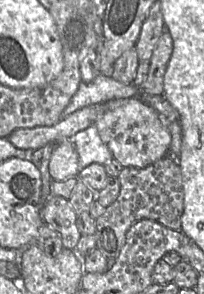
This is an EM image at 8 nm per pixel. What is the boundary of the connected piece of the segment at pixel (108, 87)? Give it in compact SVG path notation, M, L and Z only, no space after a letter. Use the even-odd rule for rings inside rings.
M100 75L90 83L81 82L77 92L62 113L62 118L88 105L115 99L134 98L143 92L134 84L122 84L113 77Z

